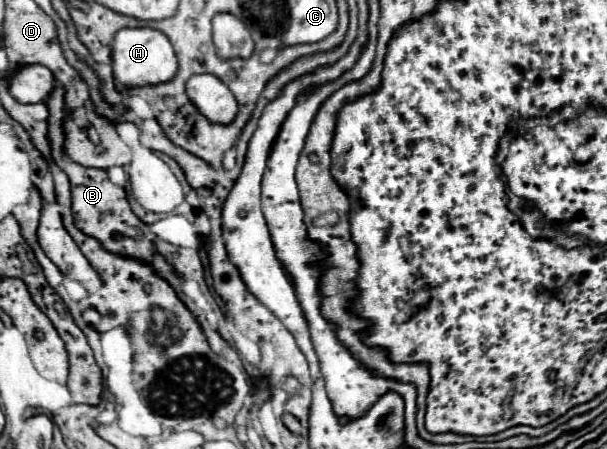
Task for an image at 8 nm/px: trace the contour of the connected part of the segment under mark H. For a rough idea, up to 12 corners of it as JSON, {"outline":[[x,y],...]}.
{"outline":[[122,28],[112,42],[116,88],[174,78],[164,32]]}

